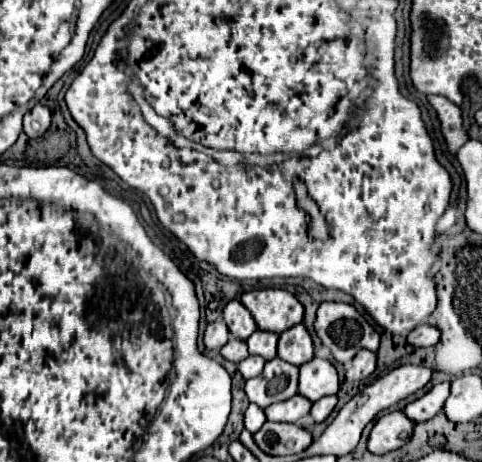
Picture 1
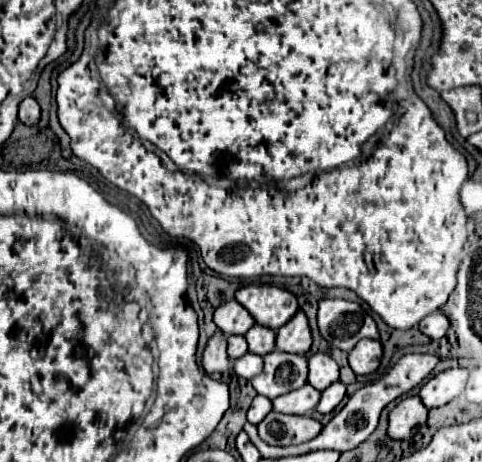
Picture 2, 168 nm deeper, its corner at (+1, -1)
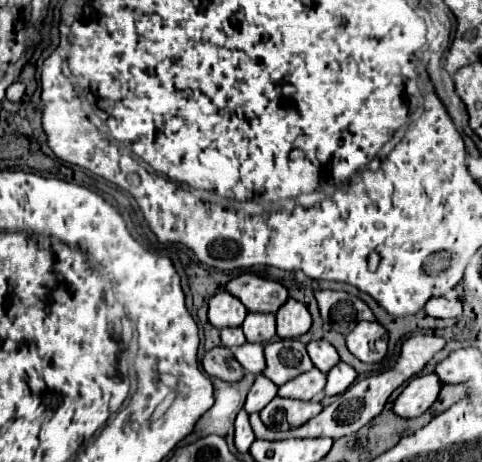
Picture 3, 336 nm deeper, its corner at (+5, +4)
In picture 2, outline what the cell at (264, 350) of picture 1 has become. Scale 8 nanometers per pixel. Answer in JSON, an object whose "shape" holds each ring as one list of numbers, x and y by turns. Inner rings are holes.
{"shape":[[253,325,247,333,245,339,249,343,249,351,257,353,257,355,267,355,269,351,275,349,275,331,263,325]]}

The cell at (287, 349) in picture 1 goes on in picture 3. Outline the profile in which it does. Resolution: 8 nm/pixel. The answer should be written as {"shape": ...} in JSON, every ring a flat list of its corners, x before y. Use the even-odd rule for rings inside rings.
{"shape":[[289,298,277,312,277,336,299,338,311,328,311,314,305,304]]}

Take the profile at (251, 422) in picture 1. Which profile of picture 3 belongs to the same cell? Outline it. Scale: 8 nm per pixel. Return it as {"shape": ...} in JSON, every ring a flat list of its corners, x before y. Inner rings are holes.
{"shape":[[257,376,255,378,255,384,253,388,249,390,247,394,247,402,245,402,245,412,251,414,251,412,261,412,273,398,277,396,277,386,265,378,265,376]]}

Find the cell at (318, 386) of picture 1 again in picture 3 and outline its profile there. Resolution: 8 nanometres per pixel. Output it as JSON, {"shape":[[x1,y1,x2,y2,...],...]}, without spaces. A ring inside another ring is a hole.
{"shape":[[317,340,317,342,309,342,307,344,307,352,313,360,313,366,319,370,319,372,329,372,337,362,339,362,339,356,335,352,335,348,327,342,327,340]]}

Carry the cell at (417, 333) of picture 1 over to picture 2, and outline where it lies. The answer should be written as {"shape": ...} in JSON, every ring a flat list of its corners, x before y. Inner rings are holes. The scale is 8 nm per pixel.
{"shape":[[435,311,433,315,425,317,425,319,419,323,419,329,421,329,425,335,429,335,431,339,441,339,441,337,447,333,447,329,449,329,449,319,447,319,441,311]]}

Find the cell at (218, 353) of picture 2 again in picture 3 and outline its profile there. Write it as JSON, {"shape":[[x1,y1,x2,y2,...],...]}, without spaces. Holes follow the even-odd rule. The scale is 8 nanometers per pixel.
{"shape":[[225,346,207,350,201,358,201,364,209,376,215,376,215,378,221,378,227,382,235,382,243,376,243,368,233,358,233,352]]}

